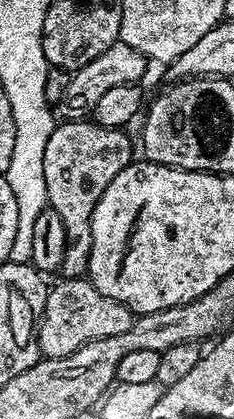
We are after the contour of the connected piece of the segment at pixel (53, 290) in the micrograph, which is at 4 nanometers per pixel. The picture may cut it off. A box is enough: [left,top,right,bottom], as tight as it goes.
[37,278,134,359]

